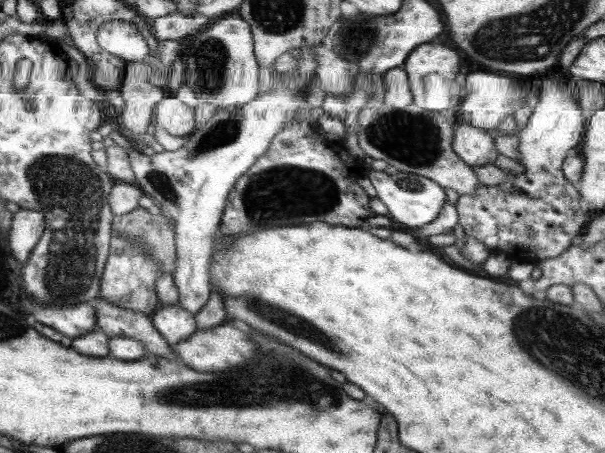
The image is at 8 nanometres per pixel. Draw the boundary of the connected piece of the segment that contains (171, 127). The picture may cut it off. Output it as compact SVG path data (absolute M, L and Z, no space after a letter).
M164 97L153 112L154 124L170 135L187 139L194 129L192 109L180 103L176 97Z

